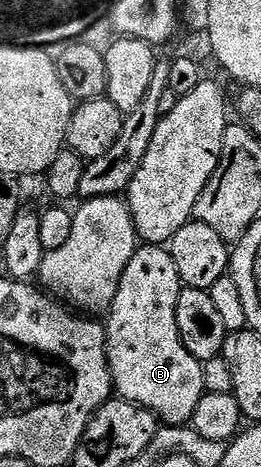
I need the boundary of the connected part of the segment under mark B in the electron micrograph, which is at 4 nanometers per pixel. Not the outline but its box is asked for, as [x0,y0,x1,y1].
[105,246,204,425]

